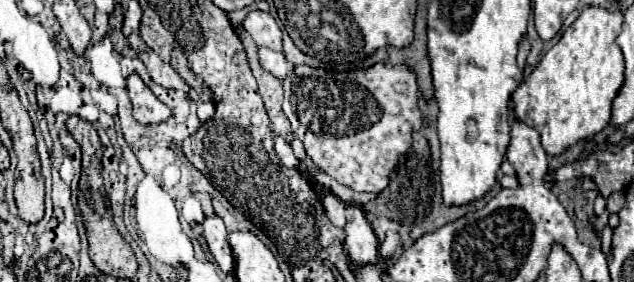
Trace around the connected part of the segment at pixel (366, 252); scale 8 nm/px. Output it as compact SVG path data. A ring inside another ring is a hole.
M345 204L345 216L347 216L347 224L345 224L345 244L349 250L349 256L355 264L369 264L369 262L377 262L379 260L379 242L373 234L371 224L365 218L365 212L361 206L355 204Z

